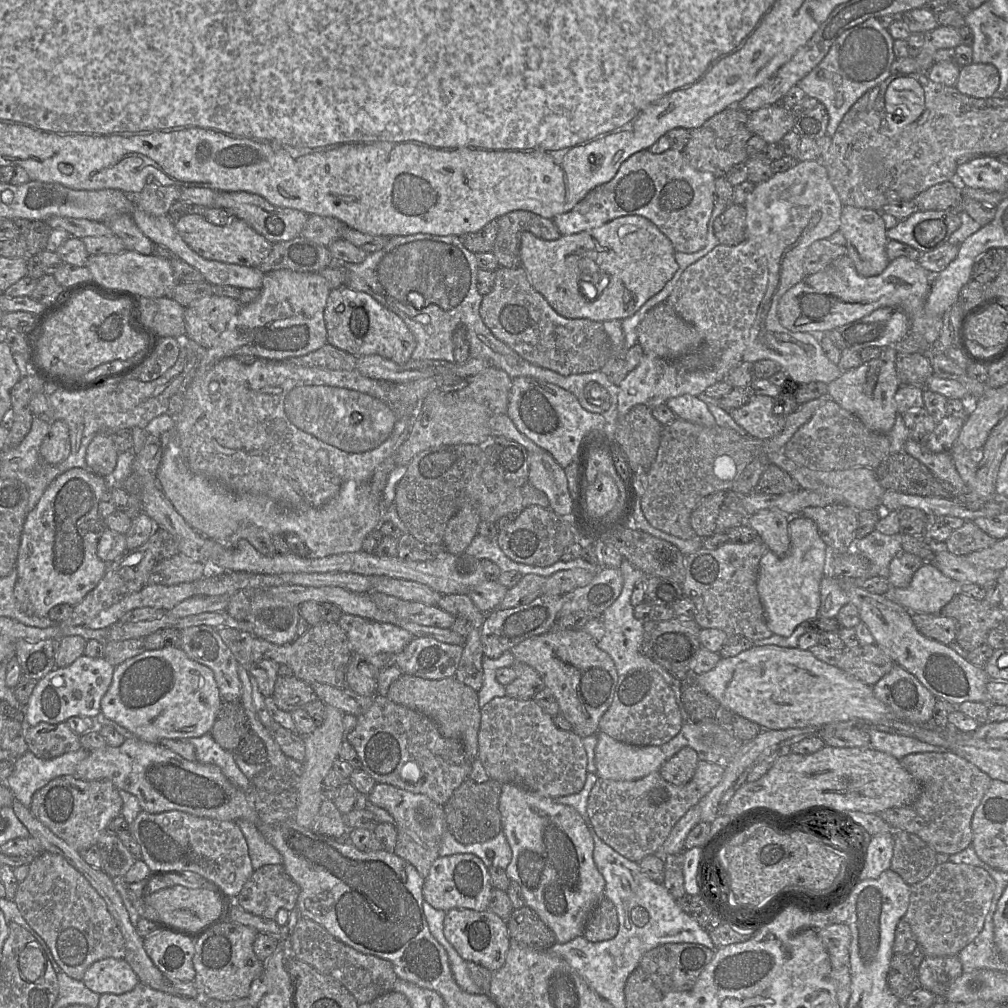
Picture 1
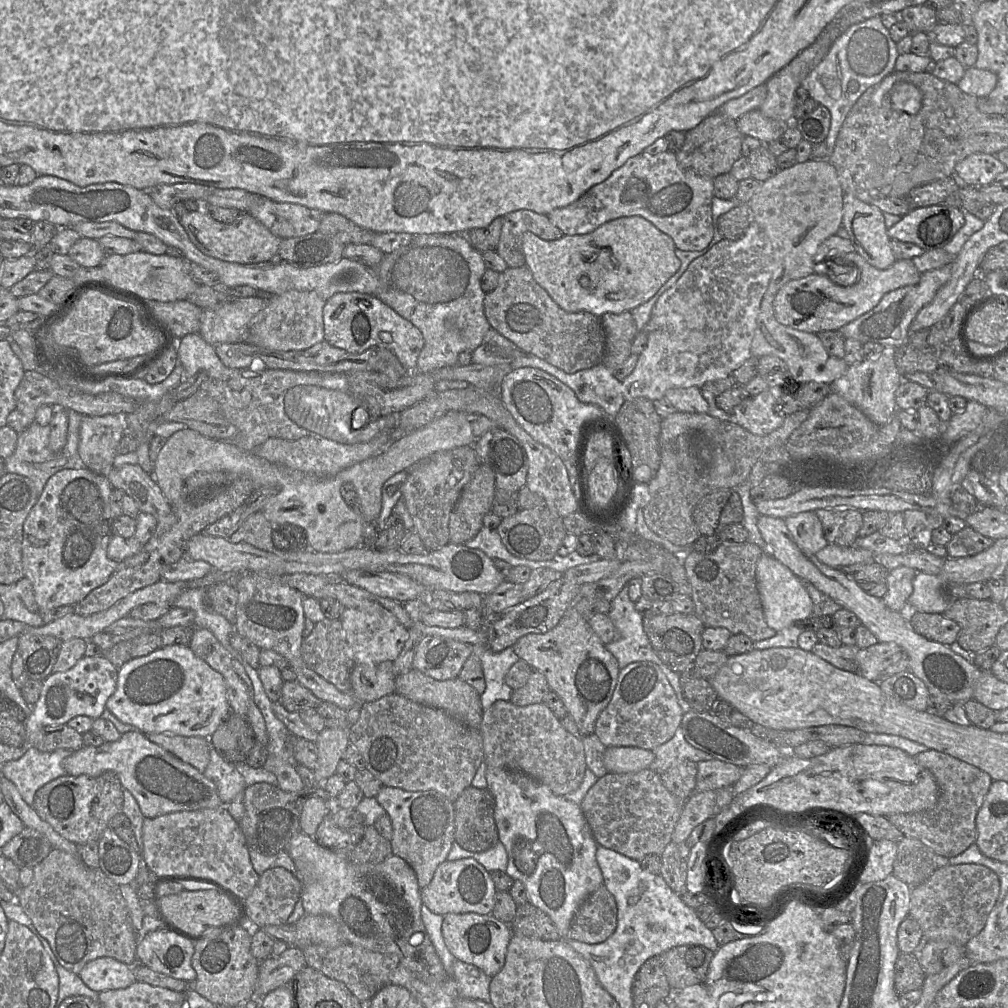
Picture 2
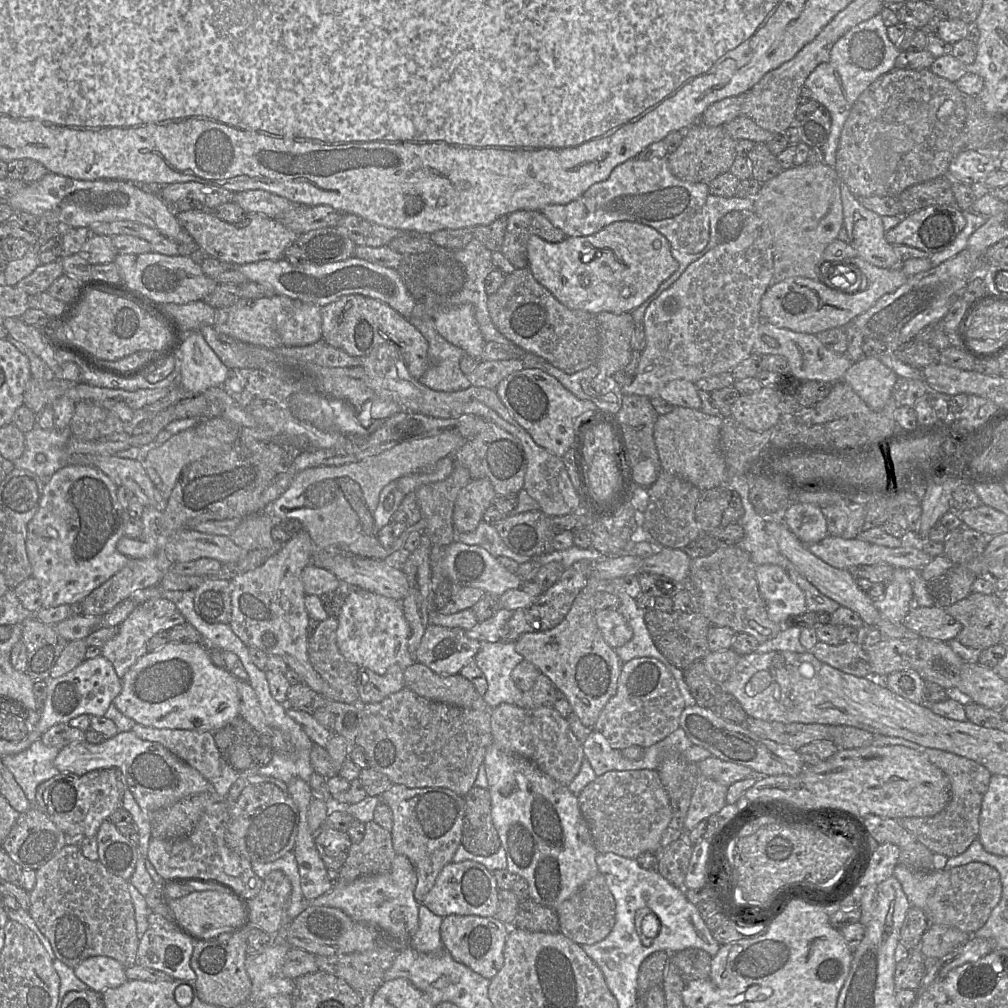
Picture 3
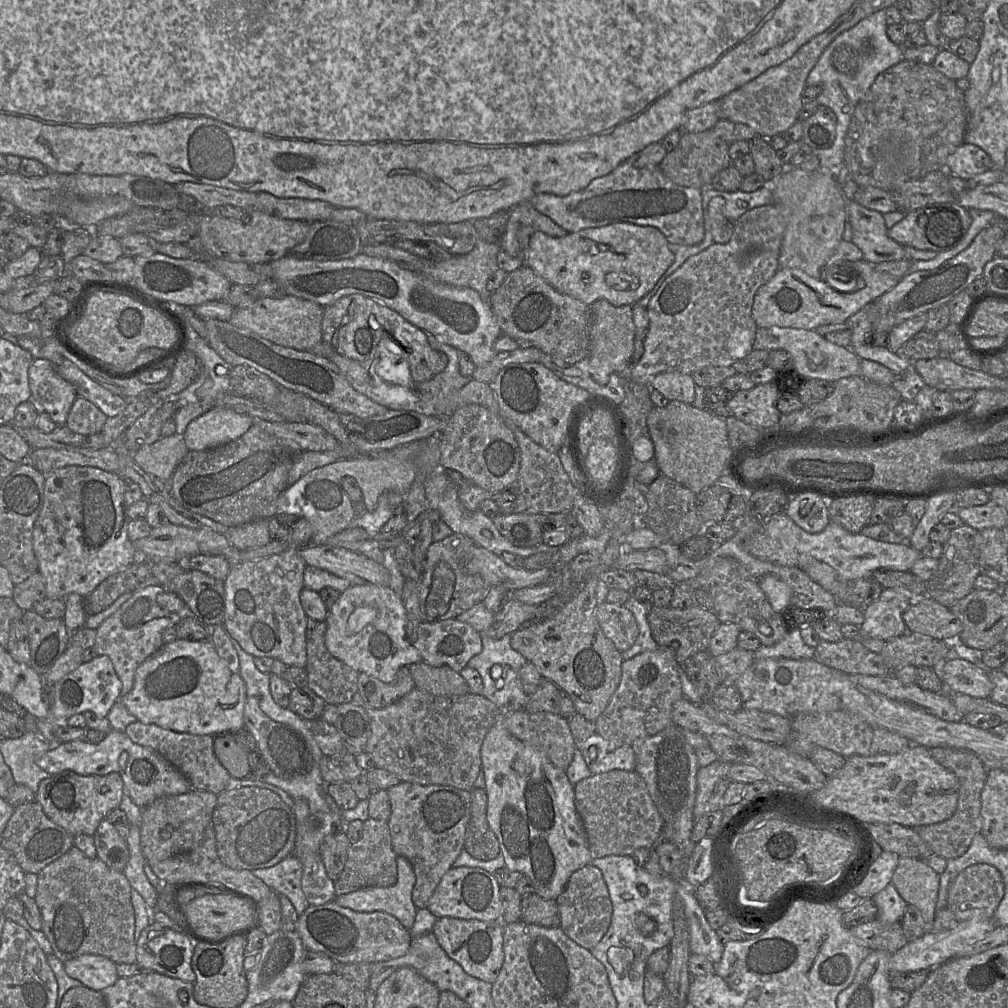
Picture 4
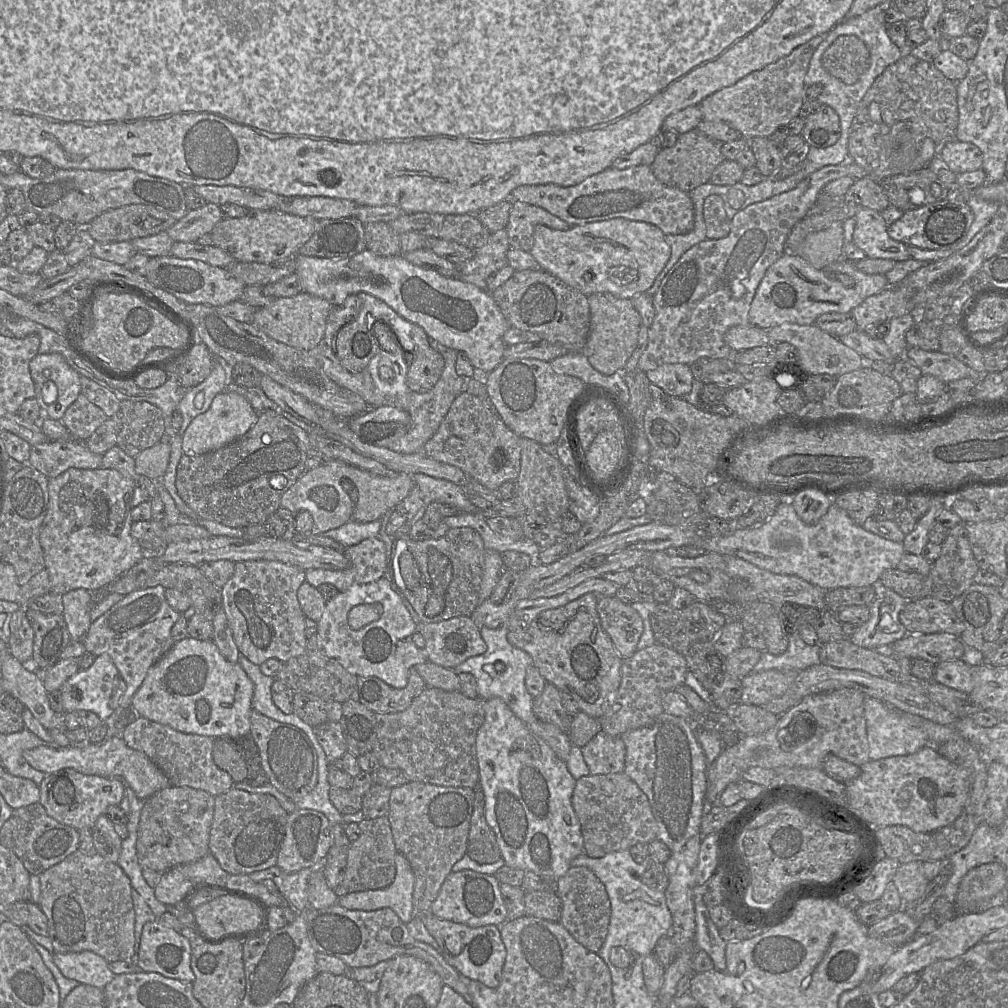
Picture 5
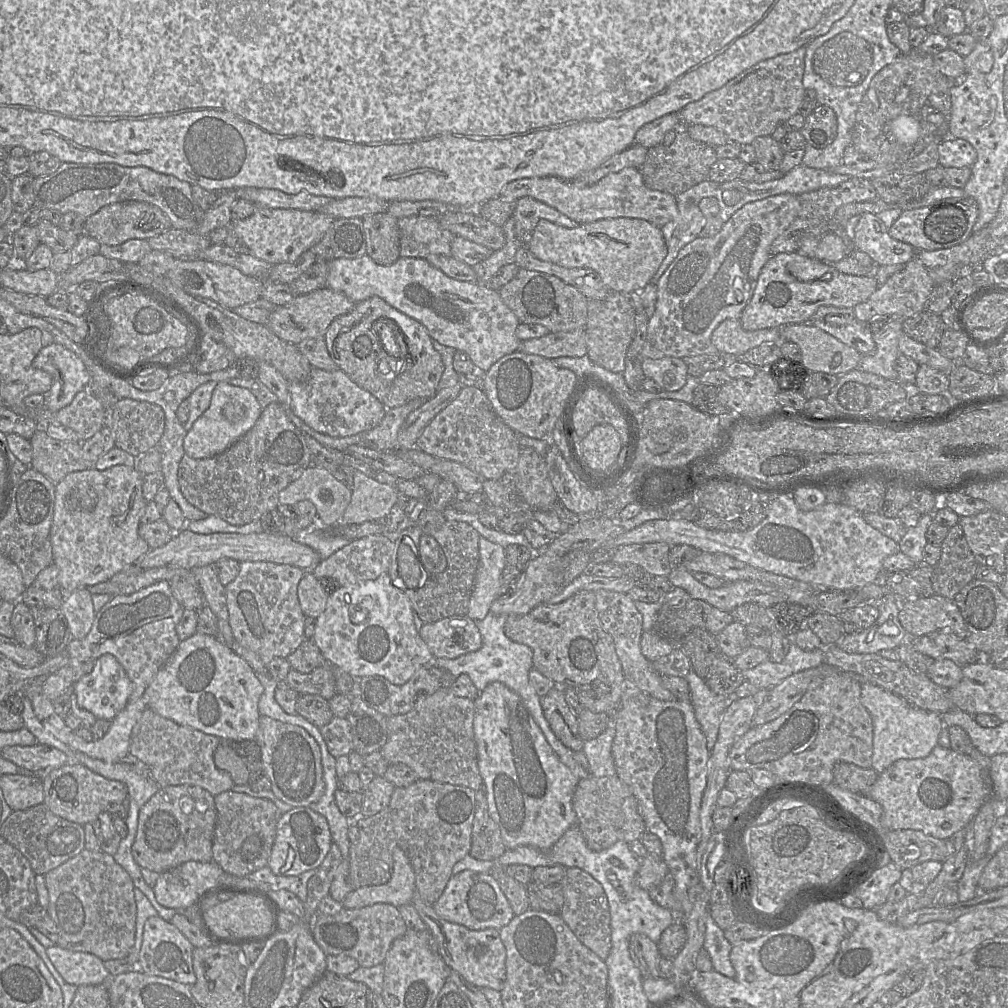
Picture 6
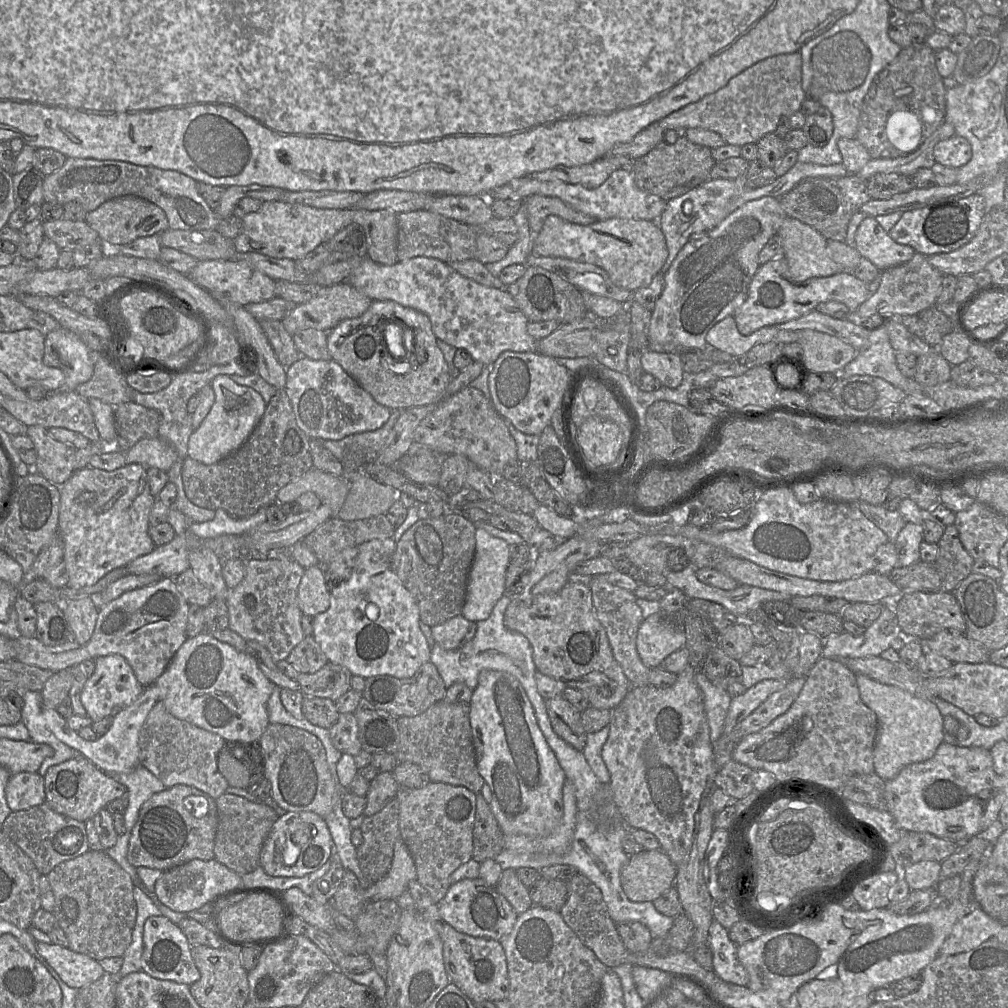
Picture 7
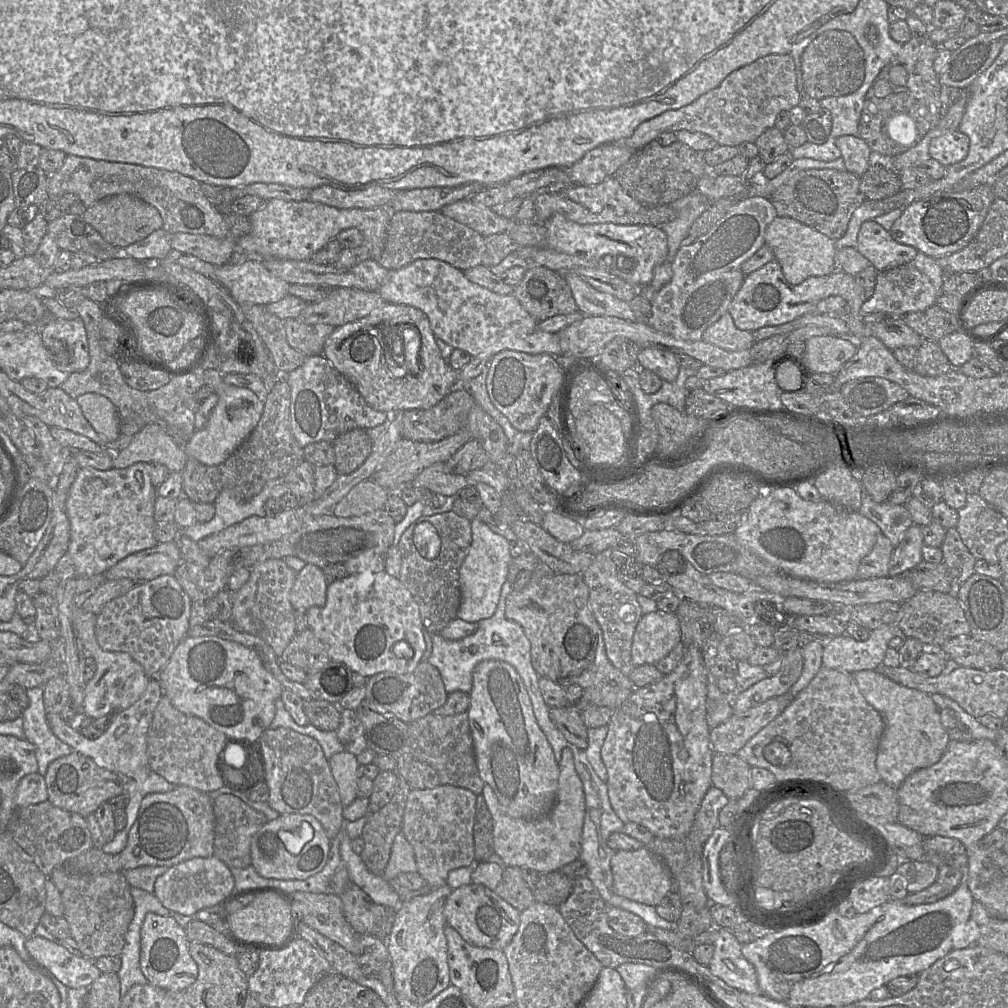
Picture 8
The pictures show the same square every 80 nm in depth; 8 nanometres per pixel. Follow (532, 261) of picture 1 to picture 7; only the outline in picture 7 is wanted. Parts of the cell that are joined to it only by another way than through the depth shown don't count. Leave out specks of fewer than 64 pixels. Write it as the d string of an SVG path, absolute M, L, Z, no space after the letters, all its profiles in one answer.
M556 215L545 219L531 253L599 266L609 274L615 285L633 292L650 285L668 257L666 240L657 222L611 218L579 225Z

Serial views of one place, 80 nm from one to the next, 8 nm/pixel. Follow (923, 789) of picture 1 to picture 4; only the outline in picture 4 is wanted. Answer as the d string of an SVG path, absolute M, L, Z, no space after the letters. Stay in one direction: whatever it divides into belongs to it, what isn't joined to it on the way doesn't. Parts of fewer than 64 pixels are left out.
M949 747L930 749L932 757L943 767L952 771L959 781L959 797L954 814L947 820L919 826L915 831L928 844L933 854L948 860L962 856L969 848L973 837L982 830L981 793L985 785L988 769L972 752Z

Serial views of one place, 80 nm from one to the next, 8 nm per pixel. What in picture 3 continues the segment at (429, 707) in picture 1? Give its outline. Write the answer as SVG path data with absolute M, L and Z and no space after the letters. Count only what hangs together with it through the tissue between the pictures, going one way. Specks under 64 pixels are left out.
M416 661L404 669L404 684L423 698L461 708L472 708L482 698L462 675L442 676Z

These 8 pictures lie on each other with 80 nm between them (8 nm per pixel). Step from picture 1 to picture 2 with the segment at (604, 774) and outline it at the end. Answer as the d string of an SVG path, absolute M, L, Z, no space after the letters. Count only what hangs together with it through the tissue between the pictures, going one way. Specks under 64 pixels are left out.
M606 747L603 763L608 772L629 773L648 769L655 755L638 747Z

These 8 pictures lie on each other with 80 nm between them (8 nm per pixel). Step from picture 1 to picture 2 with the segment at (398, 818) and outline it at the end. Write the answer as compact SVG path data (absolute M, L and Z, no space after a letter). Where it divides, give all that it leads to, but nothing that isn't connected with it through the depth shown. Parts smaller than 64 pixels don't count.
M382 786L375 798L392 823L392 854L401 857L411 866L419 888L423 889L432 880L436 868L447 860L455 841L453 802L434 790L406 791L389 786Z

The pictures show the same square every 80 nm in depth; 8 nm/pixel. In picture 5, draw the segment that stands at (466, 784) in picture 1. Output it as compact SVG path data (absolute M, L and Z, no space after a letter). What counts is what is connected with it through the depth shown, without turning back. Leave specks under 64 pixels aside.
M481 790L475 791L466 854L479 864L491 864L502 857L497 838L486 821L485 796Z

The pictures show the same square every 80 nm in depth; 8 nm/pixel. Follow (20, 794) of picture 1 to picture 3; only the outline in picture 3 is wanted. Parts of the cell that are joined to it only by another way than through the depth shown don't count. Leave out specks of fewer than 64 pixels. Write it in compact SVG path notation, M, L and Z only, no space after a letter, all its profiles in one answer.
M38 739L26 750L1 759L32 804L36 800L38 786L61 773L54 766L60 749L46 746Z

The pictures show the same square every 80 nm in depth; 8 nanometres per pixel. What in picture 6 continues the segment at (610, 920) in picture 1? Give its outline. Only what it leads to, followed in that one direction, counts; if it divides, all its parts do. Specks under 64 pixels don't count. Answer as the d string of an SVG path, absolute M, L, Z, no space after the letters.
M577 867L567 868L560 885L564 904L559 915L583 945L605 961L611 949L611 927L609 904L602 885L588 872Z

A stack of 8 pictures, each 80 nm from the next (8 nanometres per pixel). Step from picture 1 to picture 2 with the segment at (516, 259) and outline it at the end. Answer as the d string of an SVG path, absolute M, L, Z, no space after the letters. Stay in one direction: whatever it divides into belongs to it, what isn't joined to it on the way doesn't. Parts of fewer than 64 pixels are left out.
M521 209L503 216L497 253L508 267L517 268L525 265L523 252L523 234L532 232L546 241L560 239L564 234L554 226L547 215L532 210Z

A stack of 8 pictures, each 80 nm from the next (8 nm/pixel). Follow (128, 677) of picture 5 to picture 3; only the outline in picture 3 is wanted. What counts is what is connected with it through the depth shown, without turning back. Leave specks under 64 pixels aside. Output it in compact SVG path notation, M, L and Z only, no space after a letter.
M136 605L118 626L117 634L101 648L101 655L111 662L117 676L122 680L130 667L148 652L147 643L151 637L160 631L169 631L172 627L184 622L187 621L178 610L170 616L157 616L142 605Z

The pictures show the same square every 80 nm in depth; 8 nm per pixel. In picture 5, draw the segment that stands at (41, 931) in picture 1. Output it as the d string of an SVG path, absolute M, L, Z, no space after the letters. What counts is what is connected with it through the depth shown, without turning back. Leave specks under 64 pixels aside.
M80 850L40 875L41 897L39 907L48 919L49 938L54 953L91 951L107 962L135 959L135 910L132 884L123 869L98 853L87 855Z

